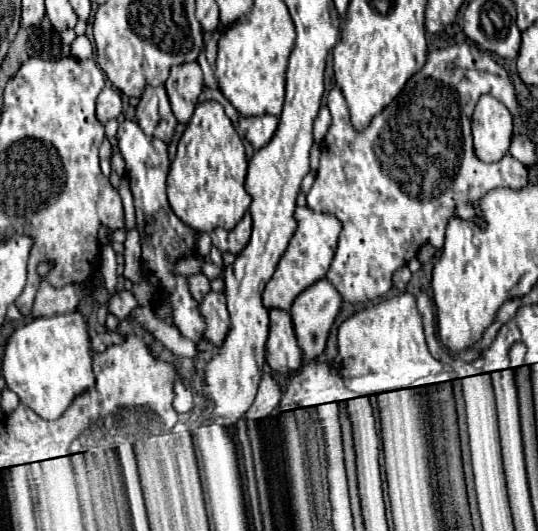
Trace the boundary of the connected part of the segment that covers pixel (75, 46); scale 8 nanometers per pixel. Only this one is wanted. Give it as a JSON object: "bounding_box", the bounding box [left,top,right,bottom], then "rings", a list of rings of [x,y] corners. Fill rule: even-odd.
{"bounding_box":[71,36,93,60],"rings":[[[77,36],[77,38],[71,42],[71,56],[79,58],[79,60],[85,60],[85,58],[91,56],[91,52],[93,52],[93,48],[91,48],[87,36]]]}

